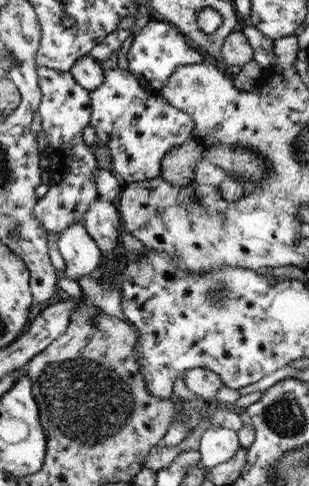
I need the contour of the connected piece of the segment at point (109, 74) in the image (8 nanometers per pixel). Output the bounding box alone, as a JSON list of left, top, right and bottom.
[89,69,194,184]

